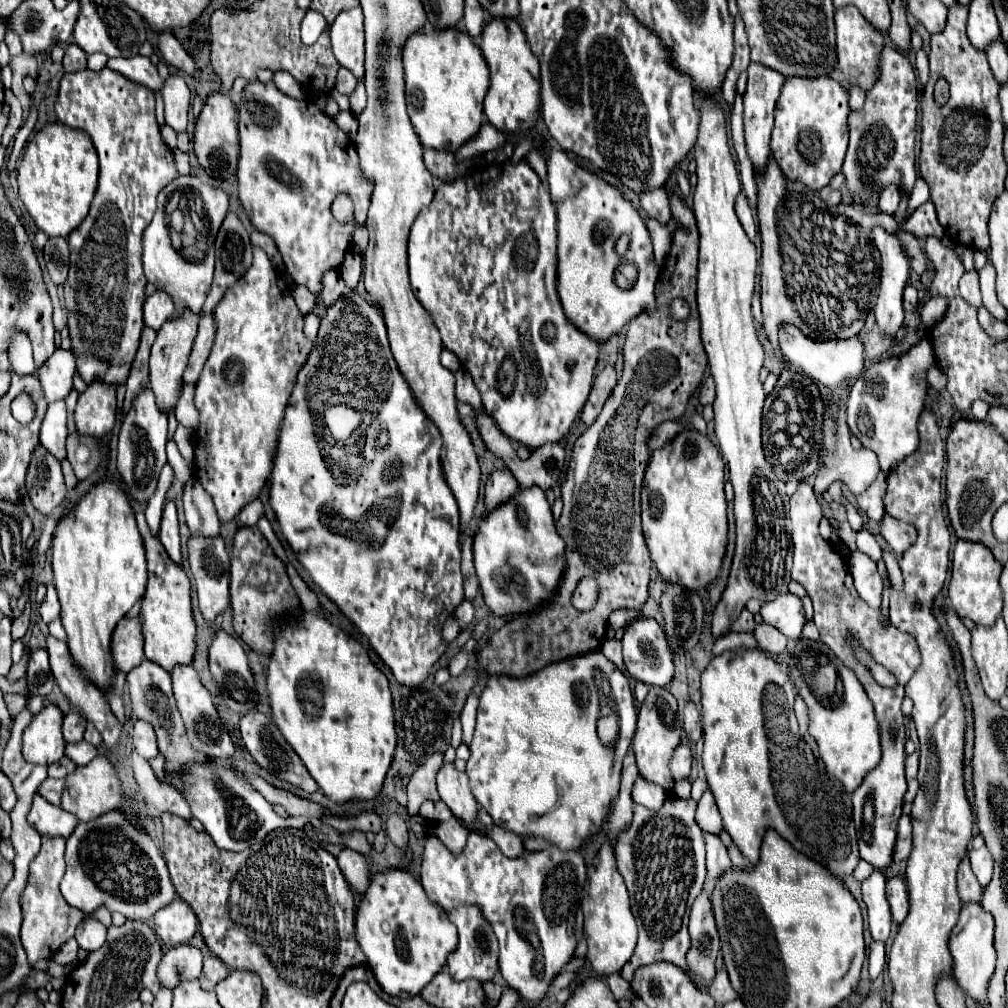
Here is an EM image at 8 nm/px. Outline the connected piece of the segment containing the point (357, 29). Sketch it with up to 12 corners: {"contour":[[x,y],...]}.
{"contour":[[341,11],[331,31],[337,61],[363,77],[363,11]]}

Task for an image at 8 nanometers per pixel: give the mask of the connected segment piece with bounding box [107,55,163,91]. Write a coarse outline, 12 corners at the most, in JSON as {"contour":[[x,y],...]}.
{"contour":[[143,55],[109,59],[107,67],[159,91],[163,79]]}

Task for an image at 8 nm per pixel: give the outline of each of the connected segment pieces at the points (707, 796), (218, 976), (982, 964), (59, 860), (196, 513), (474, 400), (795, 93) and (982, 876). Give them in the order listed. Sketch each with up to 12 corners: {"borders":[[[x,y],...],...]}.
{"borders":[[[705,789],[697,807],[697,821],[703,831],[723,829],[713,793]],[[209,955],[203,961],[199,983],[213,989],[229,969],[219,957]],[[965,903],[949,941],[953,977],[979,1005],[997,963],[993,915]],[[41,837],[21,897],[29,963],[53,957],[83,919],[59,891],[65,839]],[[191,477],[183,487],[191,533],[219,535],[219,517],[203,487]],[[465,369],[455,373],[455,393],[475,409],[481,409],[479,391]],[[789,77],[771,153],[813,191],[841,171],[847,91]],[[985,847],[971,849],[975,877],[985,887],[993,875],[993,861]]]}

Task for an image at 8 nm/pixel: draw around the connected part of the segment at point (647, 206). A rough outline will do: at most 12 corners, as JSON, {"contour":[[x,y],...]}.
{"contour":[[667,191],[641,193],[645,213],[661,223],[671,219]]}

